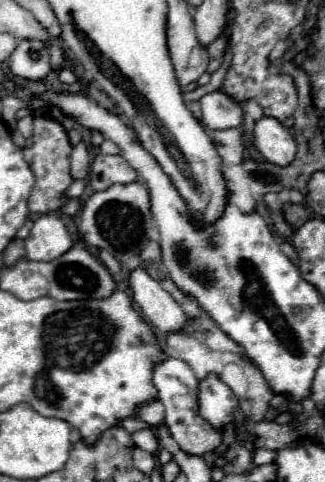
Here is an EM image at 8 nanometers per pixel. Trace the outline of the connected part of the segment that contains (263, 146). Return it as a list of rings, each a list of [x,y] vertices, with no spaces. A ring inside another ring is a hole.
[[[263,117],[257,121],[255,147],[269,163],[275,163],[279,167],[289,165],[297,153],[297,145],[291,133],[277,119],[271,117]]]

